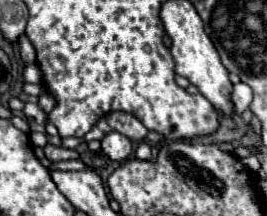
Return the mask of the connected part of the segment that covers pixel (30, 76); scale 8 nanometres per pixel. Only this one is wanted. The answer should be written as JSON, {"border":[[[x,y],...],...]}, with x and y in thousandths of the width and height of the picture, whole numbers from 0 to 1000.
{"border":[[[97,296],[97,315],[90,315],[90,370],[97,380],[112,380],[112,389],[157,389],[157,333],[150,333],[150,315],[135,306],[135,296]]]}

